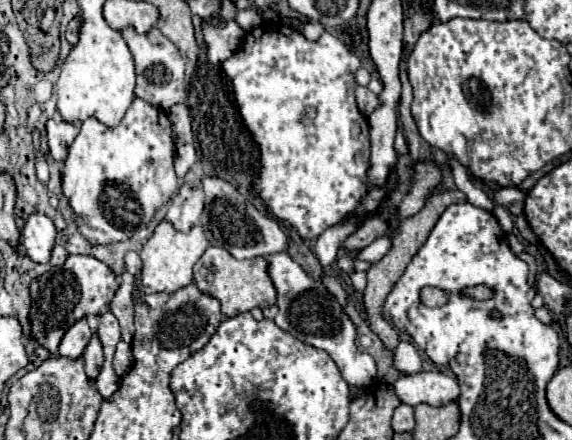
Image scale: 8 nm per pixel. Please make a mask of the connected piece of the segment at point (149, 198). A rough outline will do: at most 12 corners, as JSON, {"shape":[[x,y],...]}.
{"shape":[[134,98],[84,120],[62,188],[90,244],[128,240],[178,188],[172,124]]}

